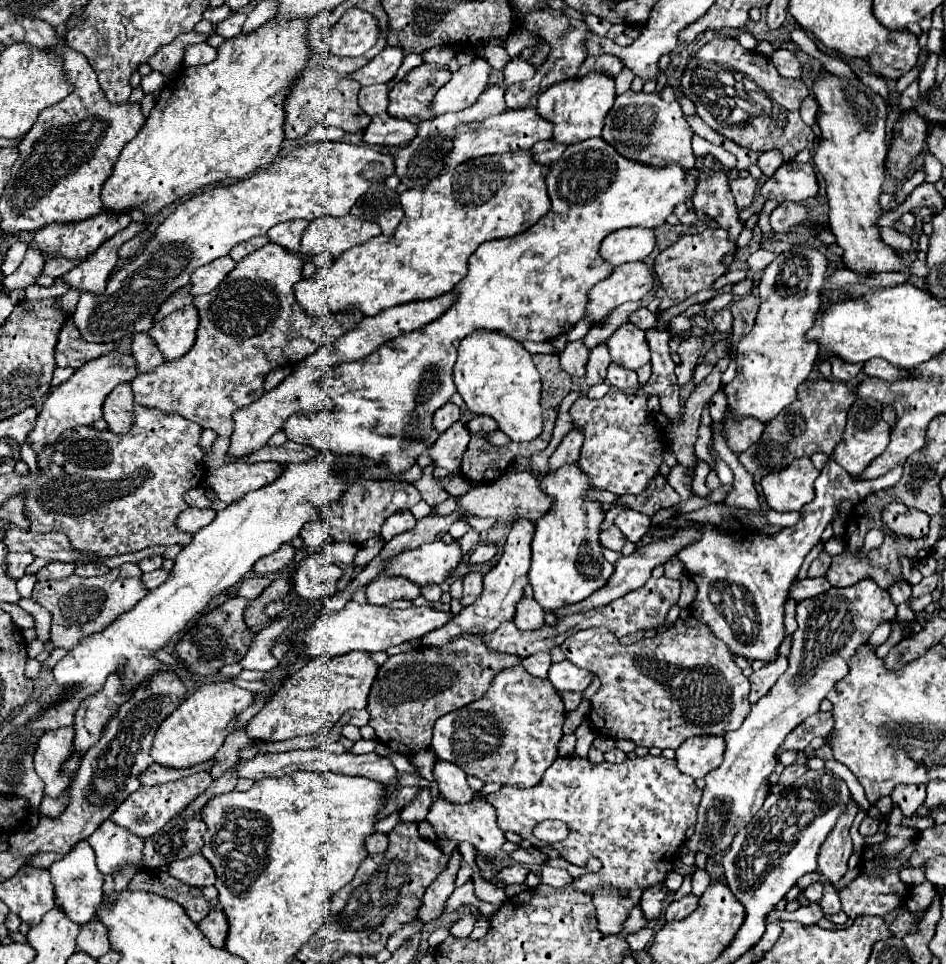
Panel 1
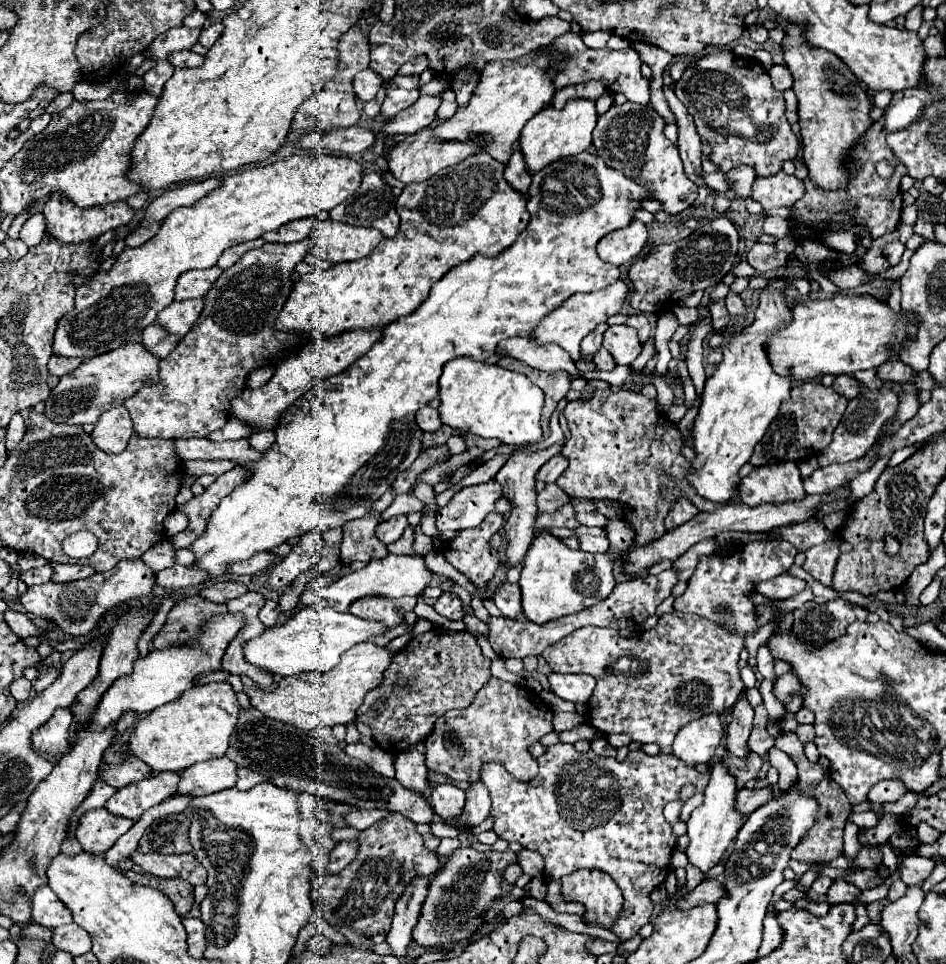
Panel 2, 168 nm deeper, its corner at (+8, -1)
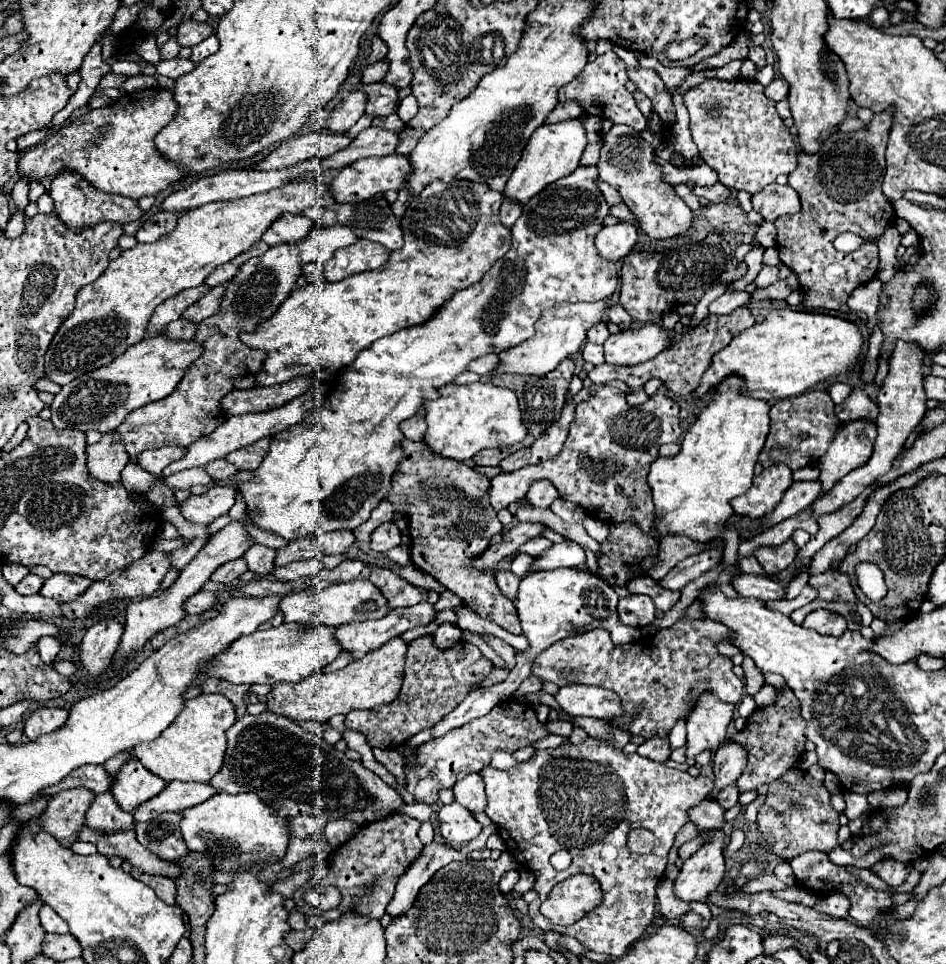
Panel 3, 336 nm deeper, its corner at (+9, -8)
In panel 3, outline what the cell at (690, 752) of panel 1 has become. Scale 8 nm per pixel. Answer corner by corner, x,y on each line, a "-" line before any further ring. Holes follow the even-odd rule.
701,697
687,719
687,757
693,759
705,749
717,749
727,735
727,725
735,713
733,705
717,701
717,697

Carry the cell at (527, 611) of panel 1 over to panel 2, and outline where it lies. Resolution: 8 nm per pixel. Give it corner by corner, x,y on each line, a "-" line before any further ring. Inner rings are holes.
502,582
498,588
496,588
496,594
494,594
494,602
498,606
498,610
502,612
502,616
506,618
518,618
518,616
524,616
522,614
522,594
520,594
520,586
518,584
510,584
510,582

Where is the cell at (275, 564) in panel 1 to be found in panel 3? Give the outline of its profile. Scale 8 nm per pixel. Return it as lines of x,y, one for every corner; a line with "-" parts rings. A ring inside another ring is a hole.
235,559
235,561
229,561
229,563
221,565
221,567
211,575
211,581
229,585
229,583
233,583
233,579
237,579
237,577
239,577
241,573
245,573
245,571
247,571
245,559

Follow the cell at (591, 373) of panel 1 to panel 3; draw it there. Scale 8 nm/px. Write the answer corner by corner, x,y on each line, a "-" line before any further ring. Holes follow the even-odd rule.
599,321
597,325
593,325
593,327
589,329
587,341
593,341
593,343
601,343
601,345
603,345
603,341
605,341
609,335
611,335
611,333
609,333
609,329
607,329
607,321

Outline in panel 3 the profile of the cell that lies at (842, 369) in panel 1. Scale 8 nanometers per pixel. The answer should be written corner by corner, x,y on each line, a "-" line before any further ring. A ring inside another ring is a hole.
853,389
853,393
841,405
835,405
835,413
841,419
841,423
849,423
857,419
867,419
875,423
879,415
879,407
867,397
863,389

